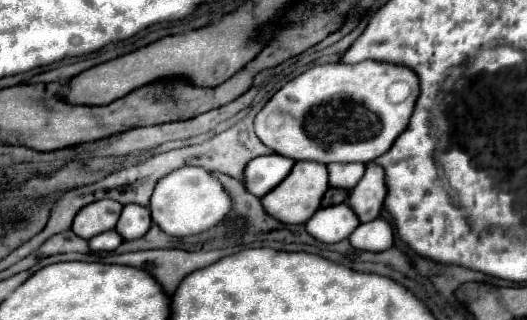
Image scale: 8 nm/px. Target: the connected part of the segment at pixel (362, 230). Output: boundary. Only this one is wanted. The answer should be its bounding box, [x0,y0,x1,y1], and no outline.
[348,217,394,253]

